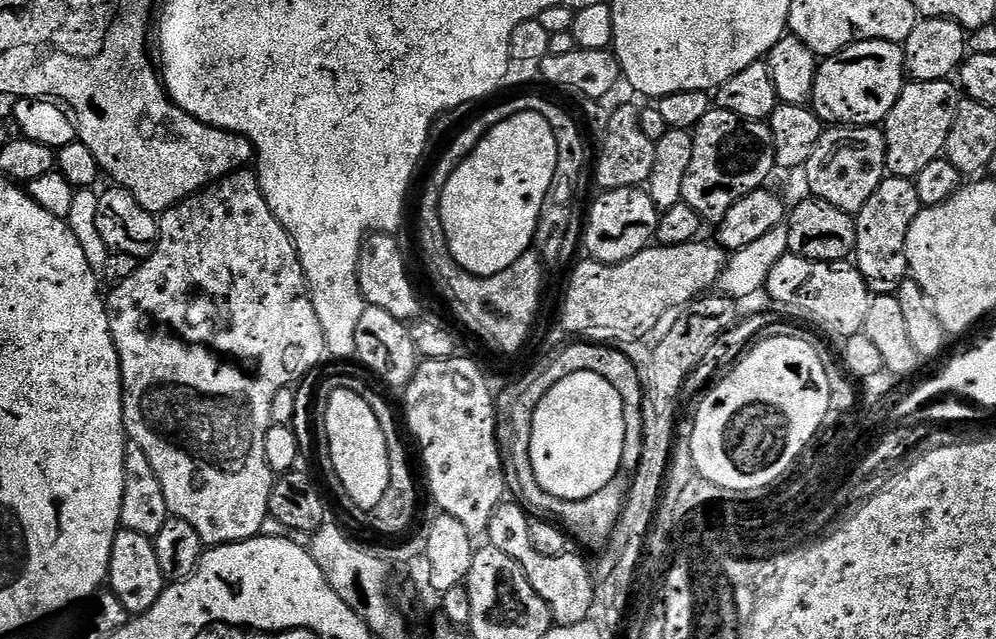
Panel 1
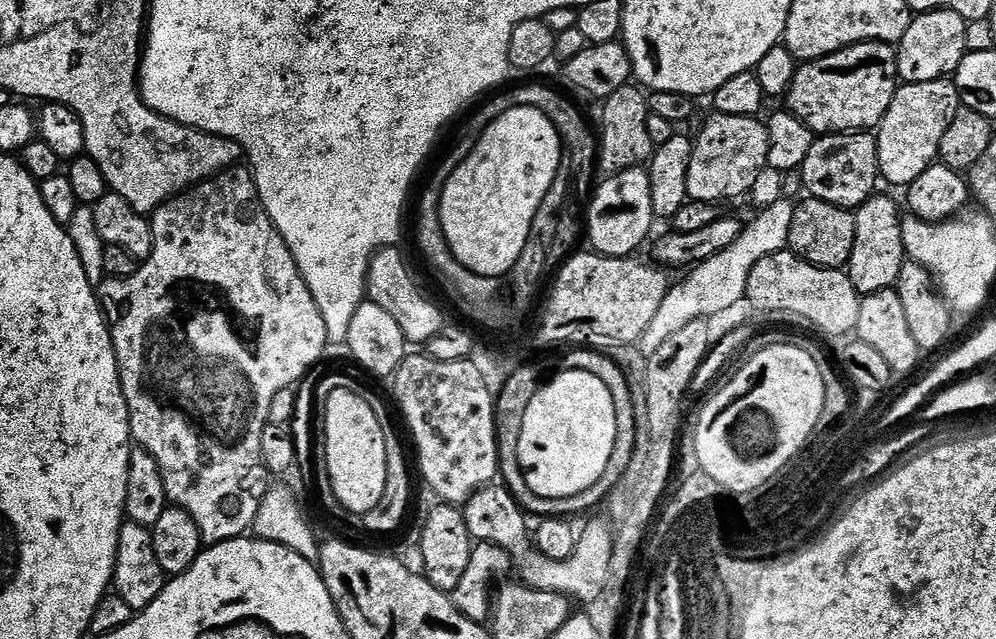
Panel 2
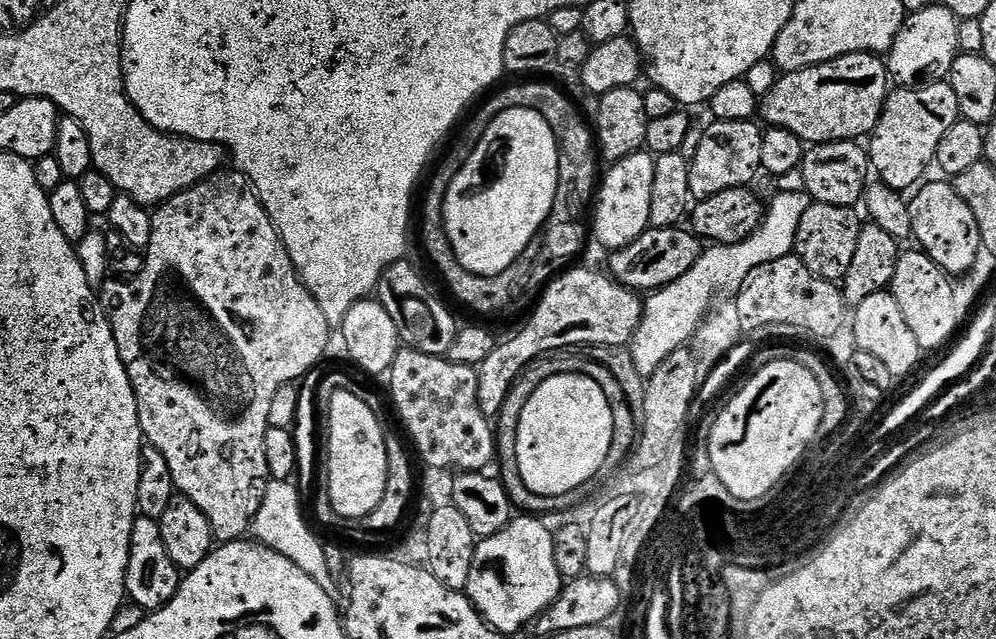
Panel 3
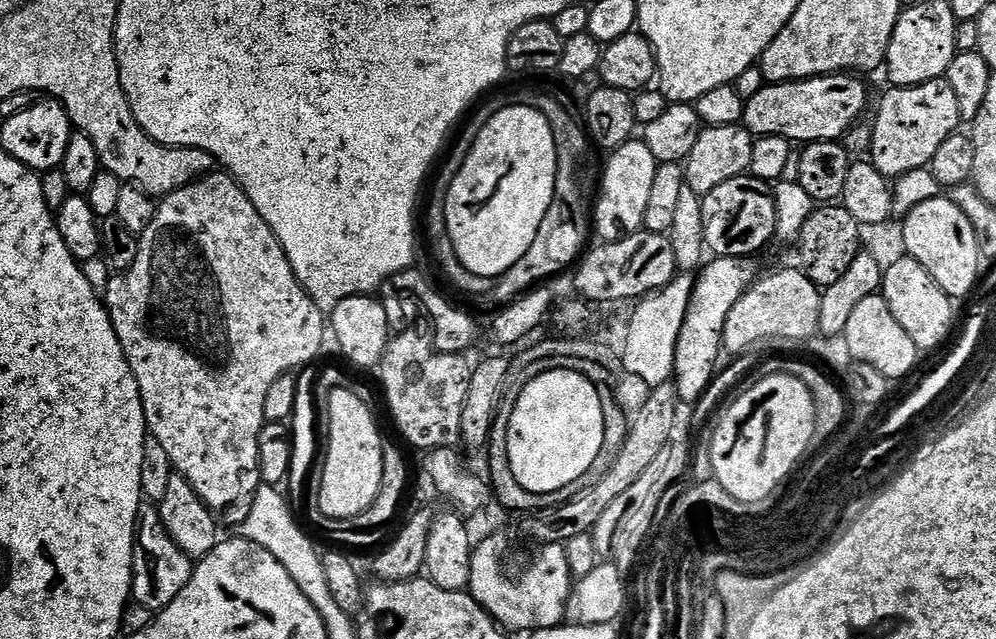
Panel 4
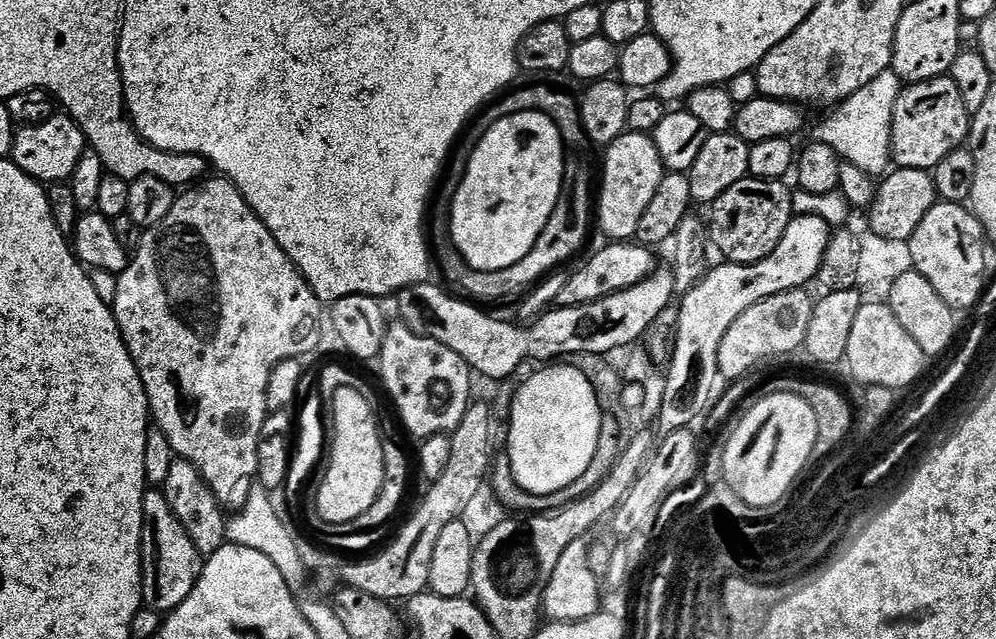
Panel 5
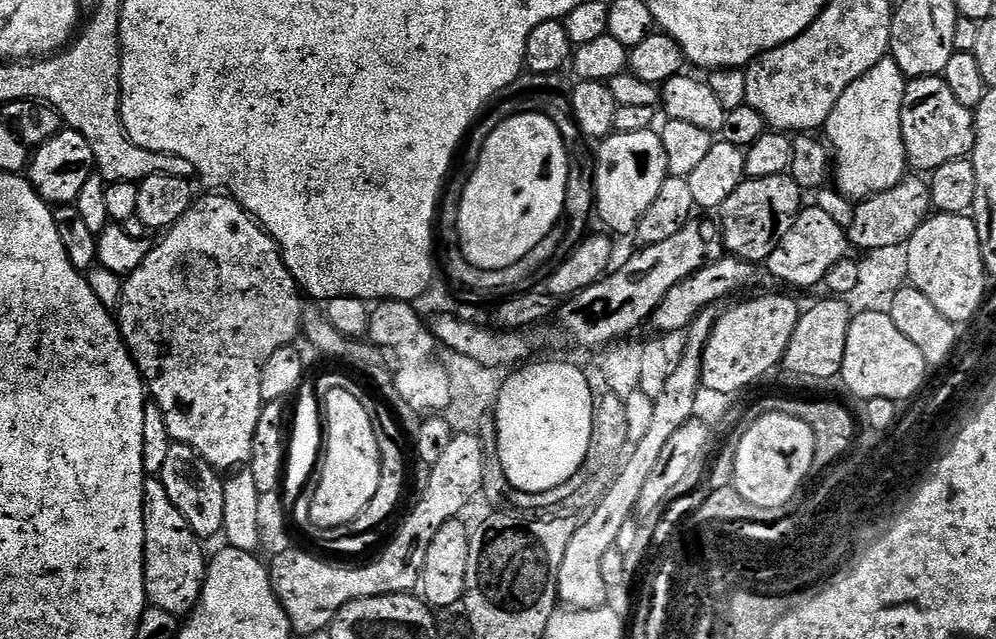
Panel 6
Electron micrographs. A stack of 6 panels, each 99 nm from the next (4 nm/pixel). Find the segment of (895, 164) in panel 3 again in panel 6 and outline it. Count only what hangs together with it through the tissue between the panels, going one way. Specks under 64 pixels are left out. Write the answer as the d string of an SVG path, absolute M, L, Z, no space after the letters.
M917 76L907 81L902 102L902 136L907 163L920 174L931 174L946 162L963 160L976 141L976 118L973 109L962 106L940 76Z

